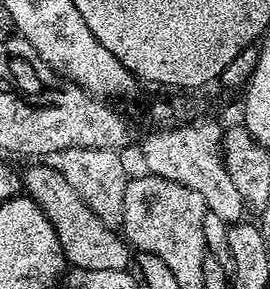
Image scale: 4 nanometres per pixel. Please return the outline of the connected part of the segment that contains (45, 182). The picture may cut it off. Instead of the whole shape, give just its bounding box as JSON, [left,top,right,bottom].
[22,161,130,271]

